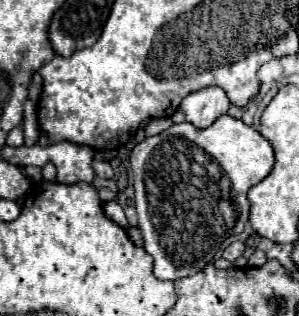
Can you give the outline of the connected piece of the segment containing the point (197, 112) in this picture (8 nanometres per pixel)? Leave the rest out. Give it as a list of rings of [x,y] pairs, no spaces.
[[[202,88],[190,92],[174,112],[174,122],[194,122],[196,128],[208,128],[218,116],[226,114],[230,100],[222,88]]]

